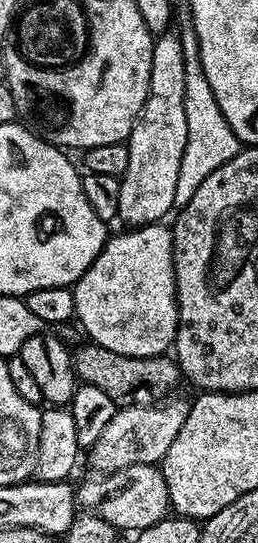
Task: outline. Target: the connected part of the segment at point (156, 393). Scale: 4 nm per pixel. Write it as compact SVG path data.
M94 343L86 344L74 350L75 376L82 384L101 387L101 391L105 391L105 395L109 395L116 406L154 405L162 402L174 390L171 388L181 381L178 364L170 356L130 357L117 355L117 351L109 351Z

